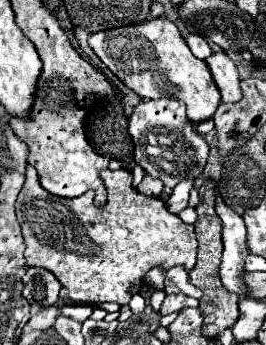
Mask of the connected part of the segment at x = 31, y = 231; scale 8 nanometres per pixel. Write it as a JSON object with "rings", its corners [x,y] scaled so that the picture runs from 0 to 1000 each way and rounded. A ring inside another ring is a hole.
{"rings":[[[98,481],[98,528],[60,580],[60,626],[83,655],[90,701],[98,701],[98,765],[150,771],[188,783],[226,823],[256,841],[256,864],[286,881],[376,887],[391,875],[436,875],[451,887],[489,875],[489,829],[534,823],[556,783],[602,771],[609,783],[639,783],[647,771],[699,771],[722,783],[737,765],[744,696],[729,678],[729,655],[692,649],[662,620],[624,609],[624,591],[602,574],[556,574],[504,551],[496,499],[481,493],[383,493],[376,516],[406,528],[406,580],[391,597],[353,591],[353,551],[293,568],[293,574],[226,574],[180,562],[135,510],[128,481]]]}

